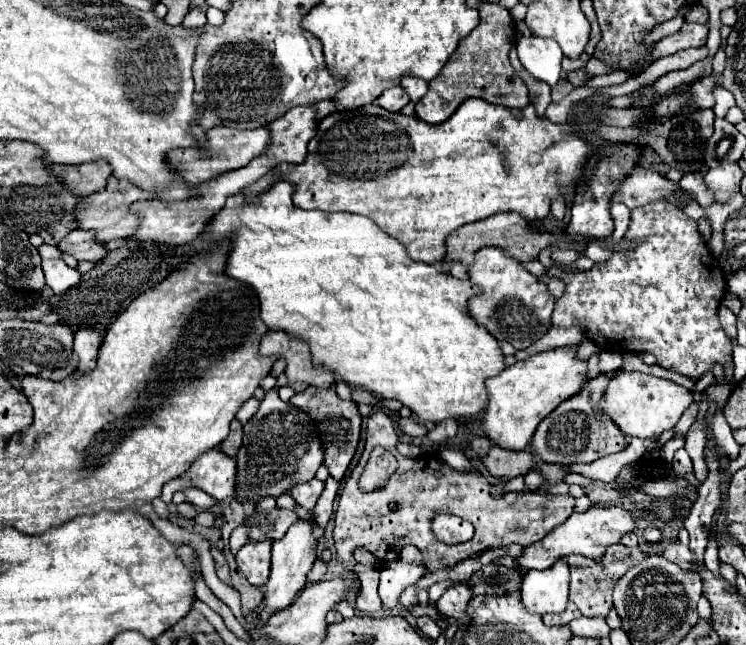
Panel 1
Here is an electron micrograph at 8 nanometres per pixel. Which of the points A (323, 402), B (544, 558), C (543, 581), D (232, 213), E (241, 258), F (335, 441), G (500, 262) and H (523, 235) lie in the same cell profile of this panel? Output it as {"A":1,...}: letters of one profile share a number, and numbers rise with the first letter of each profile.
{"A":1,"B":2,"C":3,"D":4,"E":4,"F":1,"G":5,"H":6}

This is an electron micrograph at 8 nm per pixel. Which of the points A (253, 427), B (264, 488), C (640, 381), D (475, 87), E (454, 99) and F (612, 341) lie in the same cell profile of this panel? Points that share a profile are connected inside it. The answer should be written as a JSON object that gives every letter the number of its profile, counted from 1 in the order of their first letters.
{"A":1,"B":1,"C":2,"D":3,"E":3,"F":4}

